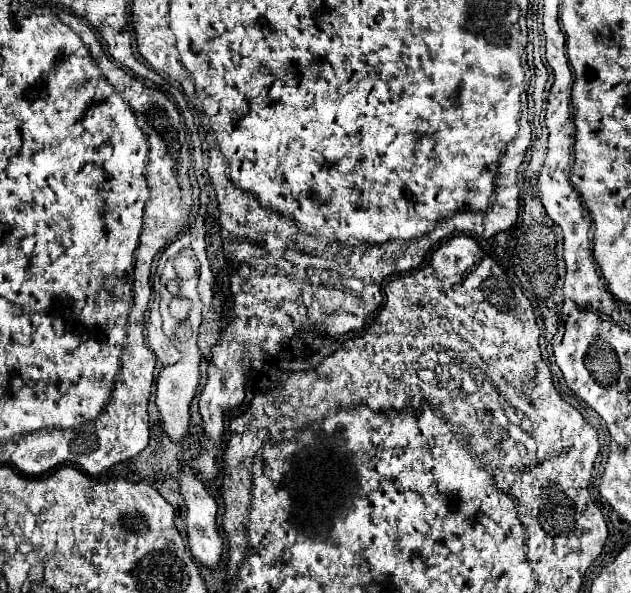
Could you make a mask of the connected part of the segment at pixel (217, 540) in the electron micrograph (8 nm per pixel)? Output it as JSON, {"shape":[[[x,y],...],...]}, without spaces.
{"shape":[[[182,467],[180,473],[180,487],[182,487],[182,495],[188,507],[188,515],[186,515],[186,527],[188,527],[188,547],[192,551],[192,555],[196,557],[198,563],[202,563],[208,569],[218,569],[222,551],[224,551],[224,539],[220,537],[218,525],[216,525],[216,501],[208,495],[208,491],[204,489],[204,483],[200,481],[198,475],[192,473],[190,467]]]}

